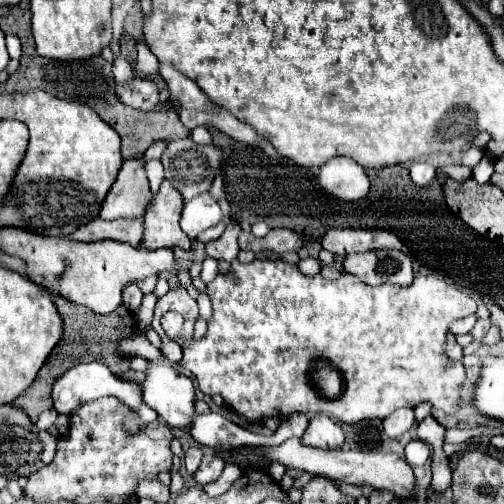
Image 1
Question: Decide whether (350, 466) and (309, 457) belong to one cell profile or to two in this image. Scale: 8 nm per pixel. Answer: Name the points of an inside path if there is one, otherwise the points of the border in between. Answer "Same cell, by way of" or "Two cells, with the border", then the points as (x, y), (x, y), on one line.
Same cell, by way of (330, 463)

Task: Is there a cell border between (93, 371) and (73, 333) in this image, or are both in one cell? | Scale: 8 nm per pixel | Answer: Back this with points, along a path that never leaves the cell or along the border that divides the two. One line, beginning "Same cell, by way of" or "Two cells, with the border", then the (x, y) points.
Two cells, with the border (53, 409), (51, 393), (54, 382), (66, 370), (80, 365), (82, 362), (101, 362), (120, 377)

